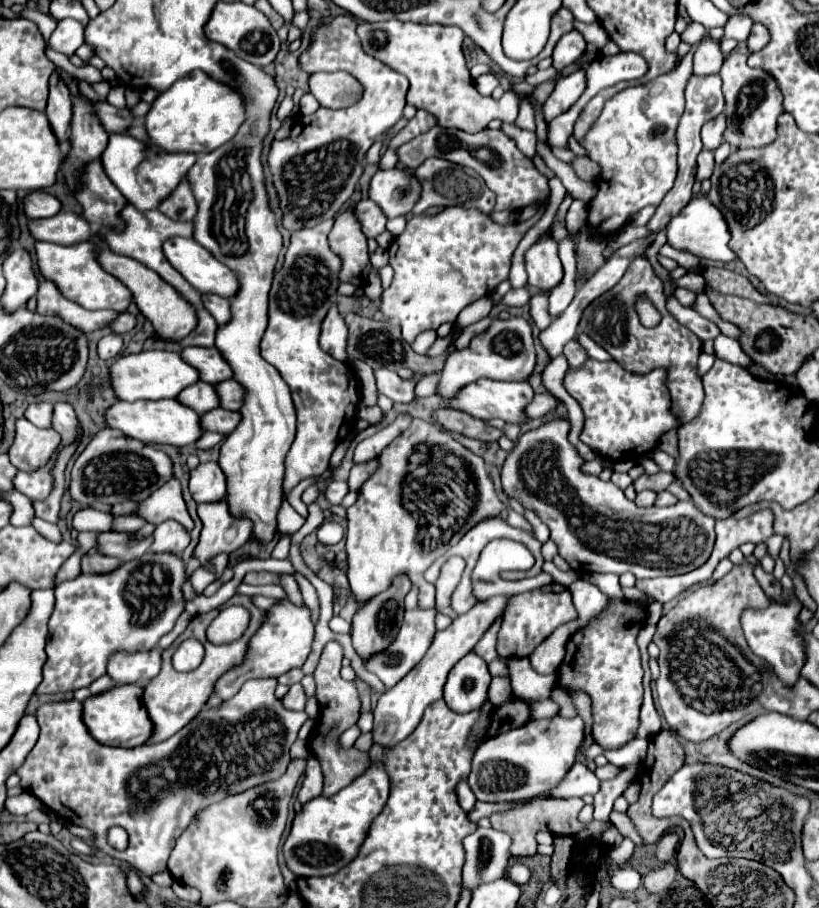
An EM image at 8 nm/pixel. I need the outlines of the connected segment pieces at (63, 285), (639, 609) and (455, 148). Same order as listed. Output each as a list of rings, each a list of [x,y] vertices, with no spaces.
[[[39,241],[35,245],[37,249],[37,265],[43,277],[51,279],[67,299],[79,303],[85,309],[113,309],[113,311],[127,311],[129,303],[133,301],[131,291],[113,275],[103,271],[103,267],[97,261],[95,243],[77,243],[77,245],[57,245]]]
[[[609,599],[609,605],[597,615],[589,625],[577,629],[567,641],[567,655],[557,671],[557,687],[575,693],[585,691],[591,697],[593,715],[593,739],[605,749],[617,749],[635,737],[635,727],[639,727],[639,709],[643,703],[643,667],[641,653],[637,647],[637,635],[647,621],[647,609],[641,603],[631,603],[625,599]]]
[[[435,125],[427,133],[415,137],[413,141],[399,147],[399,163],[411,171],[415,171],[425,159],[429,157],[441,157],[451,163],[471,167],[475,169],[487,183],[487,187],[497,193],[495,211],[519,211],[535,201],[543,203],[549,197],[549,185],[547,177],[537,171],[533,161],[525,157],[515,141],[507,137],[501,129],[483,129],[479,133],[465,133],[459,129],[443,129]]]

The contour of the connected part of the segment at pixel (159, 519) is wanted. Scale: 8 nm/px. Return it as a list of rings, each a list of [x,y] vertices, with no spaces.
[[[169,479],[163,487],[153,491],[147,499],[143,501],[123,501],[115,503],[111,507],[111,515],[135,515],[145,519],[151,525],[161,525],[163,521],[177,521],[181,527],[187,531],[193,529],[193,519],[187,513],[183,495],[181,495],[181,485],[179,479]]]

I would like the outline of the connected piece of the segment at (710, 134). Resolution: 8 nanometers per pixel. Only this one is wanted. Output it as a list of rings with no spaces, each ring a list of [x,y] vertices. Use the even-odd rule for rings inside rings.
[[[723,115],[715,117],[713,121],[707,121],[701,129],[701,141],[705,149],[717,149],[723,141],[723,127],[727,127]]]

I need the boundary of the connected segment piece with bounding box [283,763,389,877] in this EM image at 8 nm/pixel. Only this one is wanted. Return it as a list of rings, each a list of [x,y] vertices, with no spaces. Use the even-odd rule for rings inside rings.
[[[375,763],[351,785],[341,789],[335,797],[327,799],[321,795],[303,805],[283,845],[287,867],[299,877],[333,875],[339,869],[343,869],[357,857],[359,847],[365,841],[373,819],[385,807],[387,797],[389,797],[389,775],[383,763]]]

